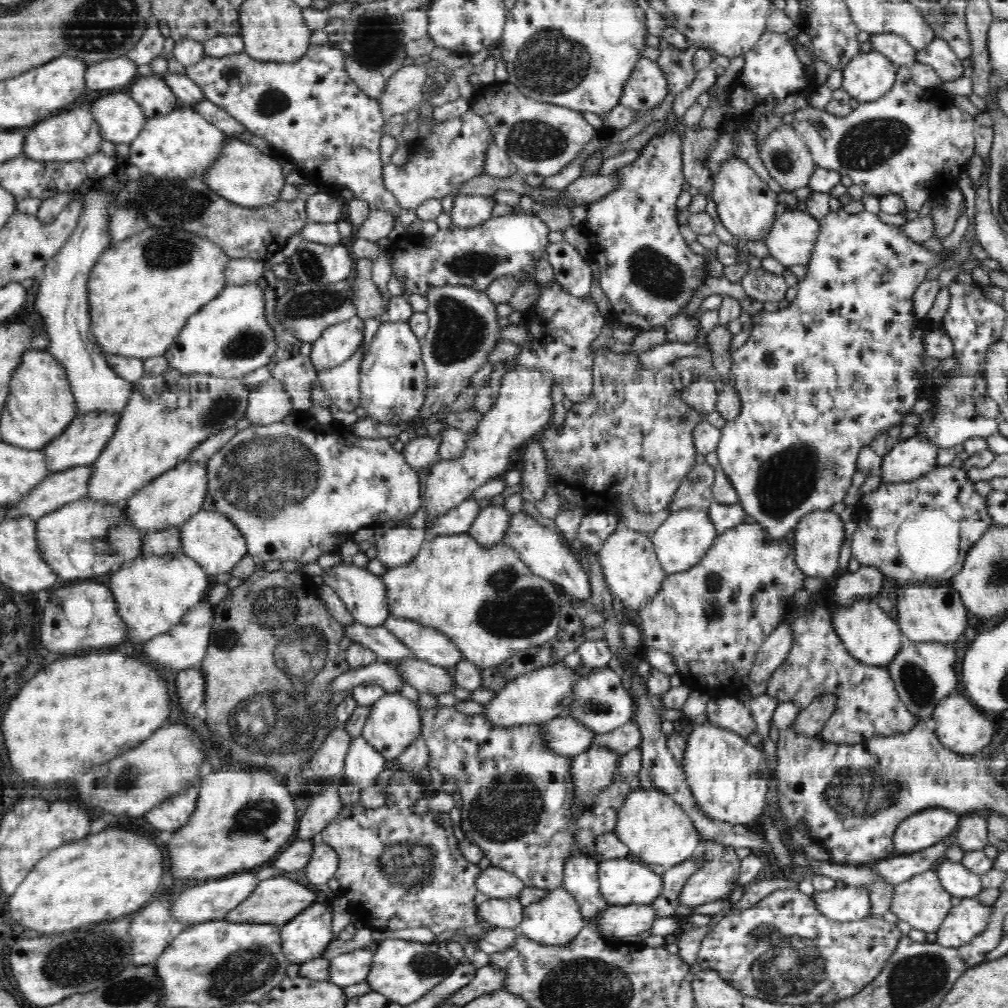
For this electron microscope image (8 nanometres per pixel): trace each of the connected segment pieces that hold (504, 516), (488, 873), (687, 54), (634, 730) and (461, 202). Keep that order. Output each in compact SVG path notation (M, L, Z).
M489 504L477 514L468 533L482 546L496 545L504 540L512 516L502 505Z
M486 862L481 865L476 885L477 890L486 894L490 899L517 898L520 891L526 887L515 874L504 869L496 869L494 865Z
M691 44L680 50L671 48L663 52L659 62L669 87L668 95L676 96L694 80L696 70L693 67L692 59L698 49L698 46Z
M631 721L626 722L623 726L615 728L612 732L594 735L591 747L607 748L608 750L615 750L620 754L639 747L642 742L642 732L638 724L634 724Z
M456 195L450 217L460 227L472 227L492 218L497 200L481 195Z

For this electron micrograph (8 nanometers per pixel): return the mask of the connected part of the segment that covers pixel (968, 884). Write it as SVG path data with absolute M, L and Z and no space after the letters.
M944 857L934 868L941 885L955 900L974 898L983 888L981 875L966 868L961 862L952 862Z

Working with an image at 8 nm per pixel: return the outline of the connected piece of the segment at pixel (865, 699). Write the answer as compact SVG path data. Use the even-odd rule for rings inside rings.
M822 604L798 616L789 624L792 648L785 662L768 679L766 695L779 702L800 703L802 709L822 694L836 697L836 710L820 736L828 743L850 744L870 740L874 735L896 735L910 731L920 722L900 701L890 674L882 666L863 665L846 650L833 625L833 615Z

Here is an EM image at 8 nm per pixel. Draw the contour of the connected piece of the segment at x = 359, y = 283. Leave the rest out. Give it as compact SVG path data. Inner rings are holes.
M366 258L356 259L356 269L350 278L352 289L356 291L357 318L370 320L380 318L388 312L389 300L383 299L374 281L372 281L373 261Z

